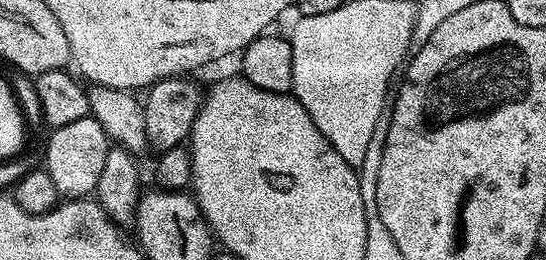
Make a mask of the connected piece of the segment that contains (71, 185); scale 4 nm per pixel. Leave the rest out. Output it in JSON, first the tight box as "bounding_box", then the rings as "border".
{"bounding_box":[43,115,111,199],"border":[[[90,115],[76,123],[67,123],[67,127],[54,129],[48,135],[43,167],[51,175],[51,183],[55,183],[58,194],[65,199],[85,199],[96,194],[99,174],[111,147],[110,137],[100,123]]]}

